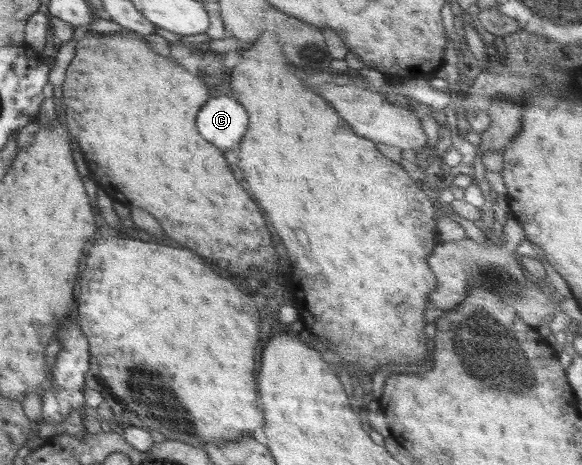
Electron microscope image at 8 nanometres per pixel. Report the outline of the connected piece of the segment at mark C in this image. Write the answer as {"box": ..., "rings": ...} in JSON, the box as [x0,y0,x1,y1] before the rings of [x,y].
{"box":[197,94,248,149],"rings":[[[213,94],[213,99],[208,99],[207,103],[203,104],[203,109],[199,110],[199,115],[197,115],[197,129],[199,133],[209,141],[213,143],[215,147],[219,149],[229,149],[237,147],[237,143],[241,141],[245,129],[247,129],[247,119],[248,115],[243,105],[239,105],[237,101],[225,97],[225,95]]]}

